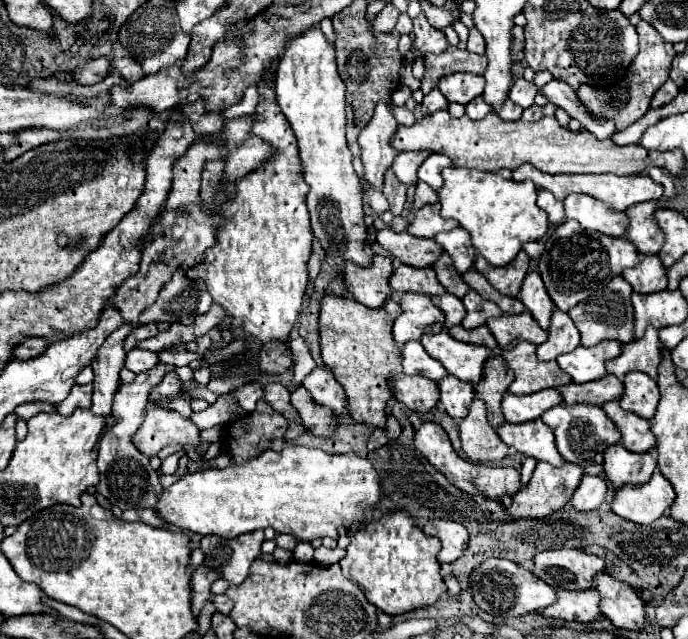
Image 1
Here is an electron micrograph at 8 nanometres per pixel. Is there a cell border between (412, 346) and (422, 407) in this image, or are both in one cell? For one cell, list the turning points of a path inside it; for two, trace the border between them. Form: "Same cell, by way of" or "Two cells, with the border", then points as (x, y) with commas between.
Two cells, with the border (403, 375), (423, 375), (423, 377), (427, 377), (427, 379), (432, 379), (433, 381), (438, 382)

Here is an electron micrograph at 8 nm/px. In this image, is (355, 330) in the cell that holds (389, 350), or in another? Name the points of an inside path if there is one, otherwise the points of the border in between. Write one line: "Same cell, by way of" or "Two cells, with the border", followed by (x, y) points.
Same cell, by way of (371, 342)

